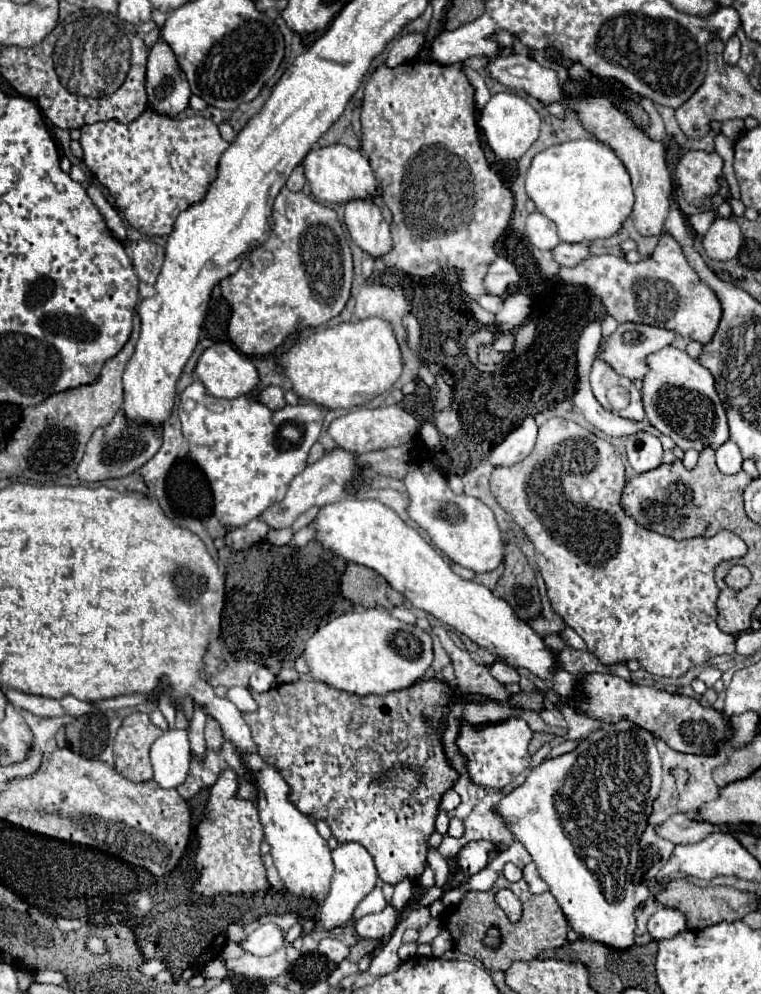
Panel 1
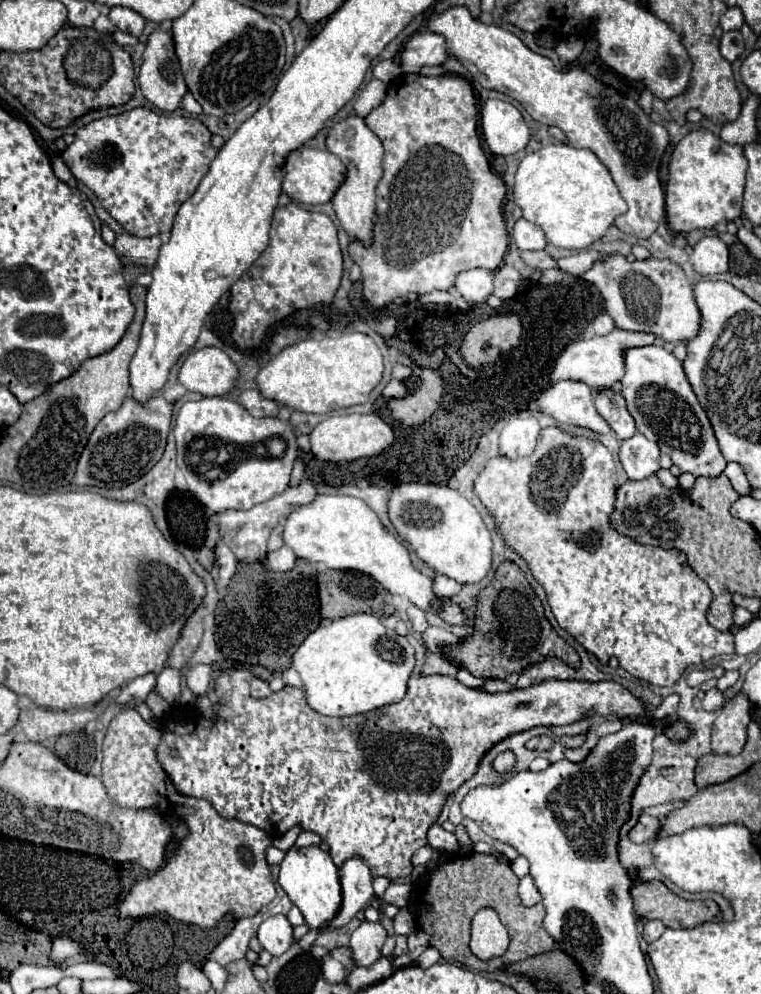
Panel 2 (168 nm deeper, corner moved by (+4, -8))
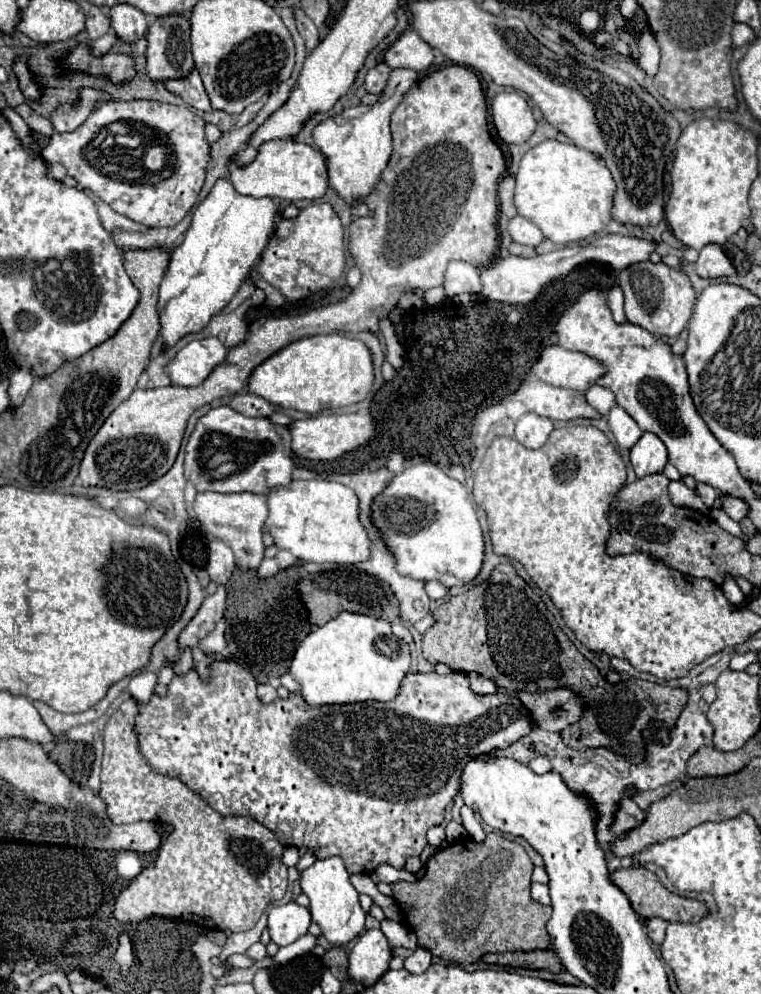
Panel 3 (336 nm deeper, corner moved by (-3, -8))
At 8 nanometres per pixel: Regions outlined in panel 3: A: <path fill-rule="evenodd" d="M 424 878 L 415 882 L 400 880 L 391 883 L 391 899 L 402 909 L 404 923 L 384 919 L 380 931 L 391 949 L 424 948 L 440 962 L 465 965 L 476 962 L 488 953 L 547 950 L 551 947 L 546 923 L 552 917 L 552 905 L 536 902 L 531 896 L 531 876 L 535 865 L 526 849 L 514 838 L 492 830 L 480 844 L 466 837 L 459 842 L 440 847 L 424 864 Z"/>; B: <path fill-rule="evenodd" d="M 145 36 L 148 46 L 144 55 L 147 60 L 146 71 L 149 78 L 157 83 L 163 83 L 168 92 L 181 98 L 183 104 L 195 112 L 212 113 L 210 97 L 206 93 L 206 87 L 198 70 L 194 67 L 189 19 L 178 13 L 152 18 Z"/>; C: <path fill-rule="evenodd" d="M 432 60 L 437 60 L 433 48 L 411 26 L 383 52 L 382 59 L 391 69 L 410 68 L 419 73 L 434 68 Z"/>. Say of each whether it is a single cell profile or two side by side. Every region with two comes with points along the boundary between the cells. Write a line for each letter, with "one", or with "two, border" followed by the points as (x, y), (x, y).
A: two, border (403, 923), (415, 936), (417, 946)
B: two, border (193, 66), (184, 77), (173, 77), (166, 79), (163, 83)
C: one

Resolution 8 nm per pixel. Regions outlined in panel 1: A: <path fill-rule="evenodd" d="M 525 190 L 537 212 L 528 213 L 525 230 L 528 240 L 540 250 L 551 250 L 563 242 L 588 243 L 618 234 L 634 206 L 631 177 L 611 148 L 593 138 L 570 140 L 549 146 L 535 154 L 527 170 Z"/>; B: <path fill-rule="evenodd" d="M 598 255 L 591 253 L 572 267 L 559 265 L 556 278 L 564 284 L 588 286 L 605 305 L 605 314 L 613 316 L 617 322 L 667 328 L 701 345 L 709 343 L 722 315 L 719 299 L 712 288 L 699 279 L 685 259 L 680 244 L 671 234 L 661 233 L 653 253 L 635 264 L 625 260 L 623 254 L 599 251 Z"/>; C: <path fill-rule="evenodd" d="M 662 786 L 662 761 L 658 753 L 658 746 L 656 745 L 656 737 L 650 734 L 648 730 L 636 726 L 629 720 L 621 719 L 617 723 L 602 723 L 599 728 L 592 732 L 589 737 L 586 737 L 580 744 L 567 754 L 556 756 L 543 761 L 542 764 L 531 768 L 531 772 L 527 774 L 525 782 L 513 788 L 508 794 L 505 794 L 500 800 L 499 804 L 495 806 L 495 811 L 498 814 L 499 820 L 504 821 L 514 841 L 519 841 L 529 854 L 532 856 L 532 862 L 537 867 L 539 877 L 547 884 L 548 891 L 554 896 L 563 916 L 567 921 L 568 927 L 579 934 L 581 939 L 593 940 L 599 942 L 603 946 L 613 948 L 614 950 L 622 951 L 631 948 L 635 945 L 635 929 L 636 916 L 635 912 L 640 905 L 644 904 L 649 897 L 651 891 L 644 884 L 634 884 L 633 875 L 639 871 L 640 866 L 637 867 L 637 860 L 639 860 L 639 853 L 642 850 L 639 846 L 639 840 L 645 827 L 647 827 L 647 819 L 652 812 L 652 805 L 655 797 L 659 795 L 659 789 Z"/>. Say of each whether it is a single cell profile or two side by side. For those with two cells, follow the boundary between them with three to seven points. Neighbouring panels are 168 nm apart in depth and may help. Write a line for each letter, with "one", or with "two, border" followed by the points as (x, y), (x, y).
A: two, border (537, 212), (542, 213), (555, 225), (556, 234), (559, 237)
B: one
C: one

